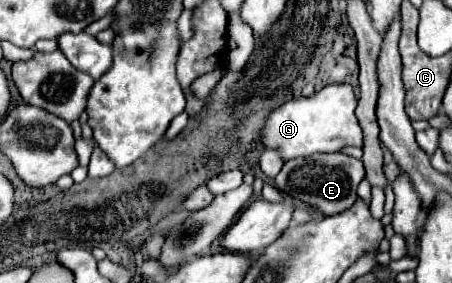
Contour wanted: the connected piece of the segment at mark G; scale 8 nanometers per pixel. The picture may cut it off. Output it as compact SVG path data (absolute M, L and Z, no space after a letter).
M347 83L327 85L311 97L291 99L265 117L261 129L263 149L275 149L283 161L291 161L297 157L309 157L313 153L341 151L345 145L361 147L363 135L355 117L355 107L357 99L353 95L353 87Z

